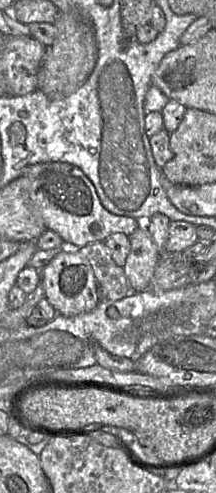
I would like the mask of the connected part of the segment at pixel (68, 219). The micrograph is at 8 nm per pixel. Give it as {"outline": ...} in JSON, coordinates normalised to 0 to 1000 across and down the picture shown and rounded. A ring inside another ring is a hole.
{"outline":[[[296,329],[176,331],[134,339],[102,357],[134,367],[139,408],[194,440],[213,462],[264,473],[315,501],[375,503],[412,493],[472,491],[528,473],[602,479],[648,460],[625,442],[546,438],[495,428],[472,418],[431,371],[343,335]]]}

